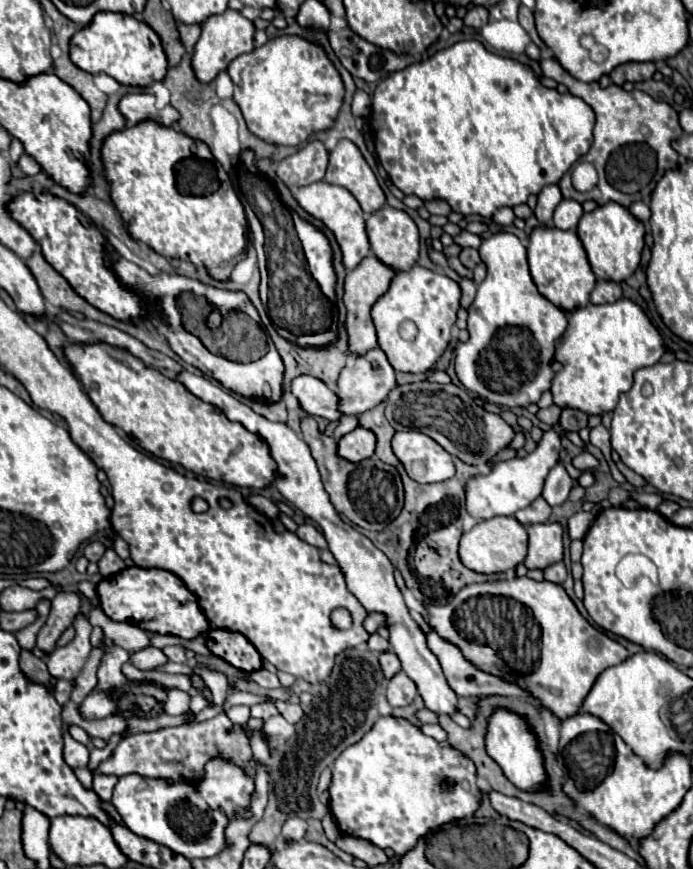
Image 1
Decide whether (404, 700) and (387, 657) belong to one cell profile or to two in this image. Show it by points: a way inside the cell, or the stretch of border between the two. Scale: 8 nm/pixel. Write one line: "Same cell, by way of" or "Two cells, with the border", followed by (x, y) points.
Two cells, with the border (385, 682), (389, 681), (389, 679), (392, 679), (393, 675), (396, 675), (398, 674), (398, 672), (401, 671)

